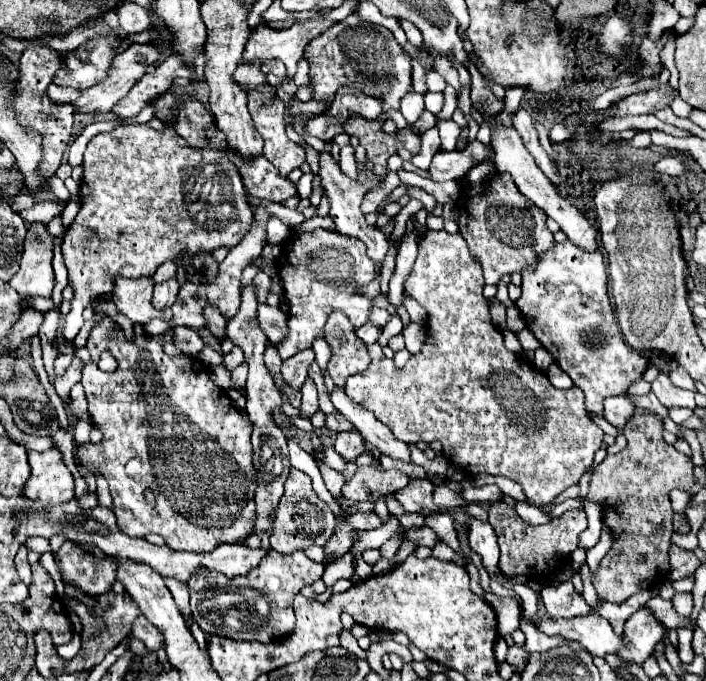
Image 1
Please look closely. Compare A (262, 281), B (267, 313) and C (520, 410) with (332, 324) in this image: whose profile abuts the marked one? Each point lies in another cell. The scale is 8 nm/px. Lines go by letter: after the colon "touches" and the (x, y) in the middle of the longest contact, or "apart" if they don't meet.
A: apart
B: apart
C: touches (356, 373)

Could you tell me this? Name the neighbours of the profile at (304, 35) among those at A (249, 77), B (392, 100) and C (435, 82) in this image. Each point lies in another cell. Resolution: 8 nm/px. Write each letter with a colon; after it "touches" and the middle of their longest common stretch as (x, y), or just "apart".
A: touches (251, 61)
B: touches (324, 30)
C: apart

